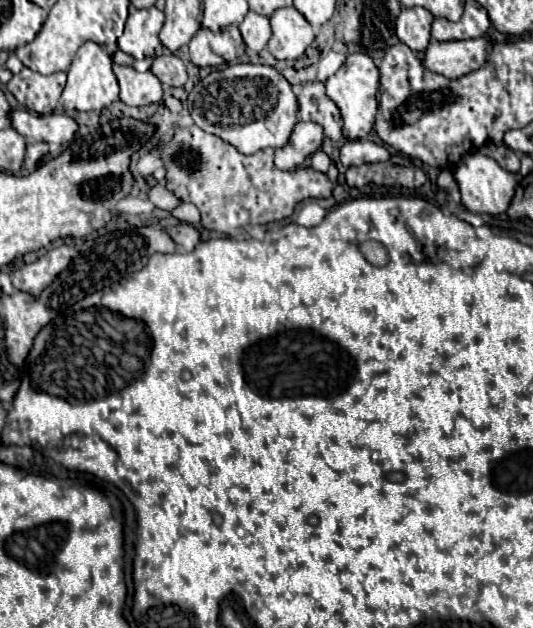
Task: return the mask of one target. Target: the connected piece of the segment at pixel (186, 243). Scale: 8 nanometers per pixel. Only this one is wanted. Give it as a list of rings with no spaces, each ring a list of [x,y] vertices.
[[[178,223],[174,227],[168,229],[168,233],[172,235],[172,239],[184,249],[184,251],[192,251],[198,243],[200,243],[200,231],[188,223]]]

